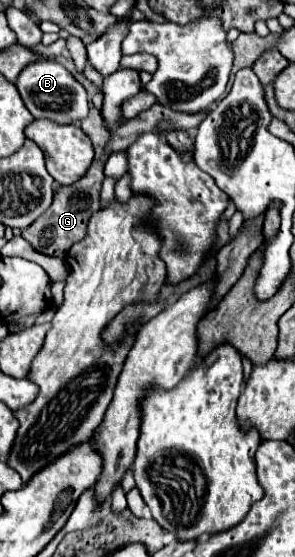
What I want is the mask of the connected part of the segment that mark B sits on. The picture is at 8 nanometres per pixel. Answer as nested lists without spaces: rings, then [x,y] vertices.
[[[40,61],[40,63],[28,65],[20,73],[20,77],[16,81],[16,87],[18,87],[20,95],[22,95],[24,105],[28,107],[28,111],[36,119],[50,119],[50,121],[54,121],[58,125],[74,125],[74,123],[80,123],[82,119],[88,117],[86,89],[60,63]]]

